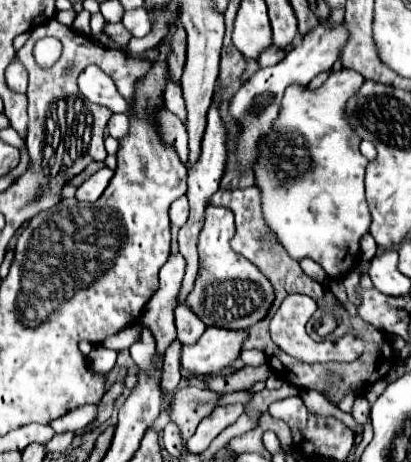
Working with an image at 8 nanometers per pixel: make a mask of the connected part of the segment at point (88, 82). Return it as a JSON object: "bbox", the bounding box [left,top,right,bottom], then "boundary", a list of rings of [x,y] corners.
{"bbox":[79,66,127,112],"boundary":[[[87,66],[79,74],[79,90],[83,96],[95,104],[107,106],[113,112],[127,112],[127,100],[119,94],[111,76],[107,76],[97,66]]]}

